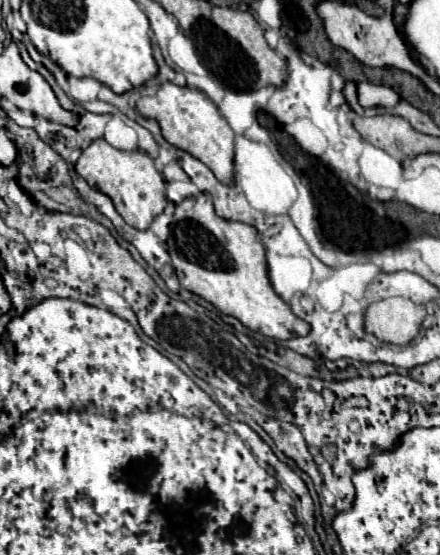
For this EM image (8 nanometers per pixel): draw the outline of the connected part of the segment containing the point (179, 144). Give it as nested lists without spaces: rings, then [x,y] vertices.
[[[164,82],[156,90],[156,94],[142,96],[136,102],[136,108],[142,116],[154,118],[160,124],[162,136],[170,144],[174,144],[180,150],[190,152],[192,156],[196,156],[198,160],[208,164],[208,168],[212,168],[214,176],[220,182],[224,182],[224,184],[232,182],[234,132],[228,126],[228,122],[222,118],[222,114],[218,112],[216,104],[210,98],[206,98],[200,90],[192,90],[188,86],[176,86],[172,82]]]

